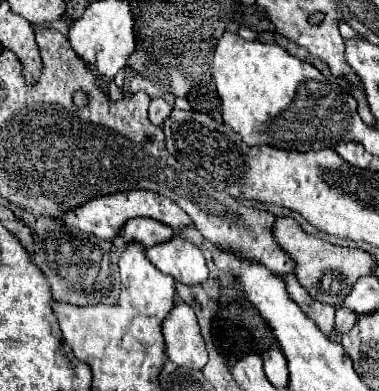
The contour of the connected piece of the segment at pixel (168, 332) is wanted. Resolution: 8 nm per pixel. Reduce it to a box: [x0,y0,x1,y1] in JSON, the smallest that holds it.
[162,301,208,371]

